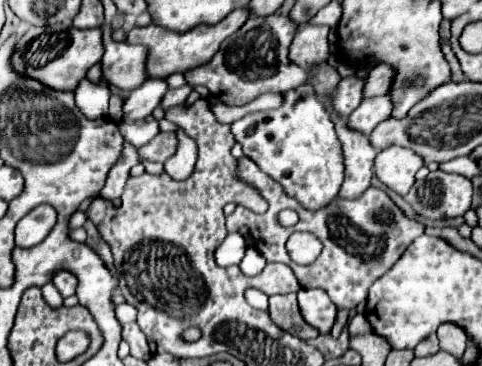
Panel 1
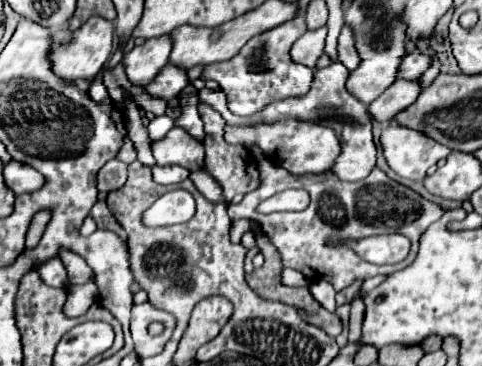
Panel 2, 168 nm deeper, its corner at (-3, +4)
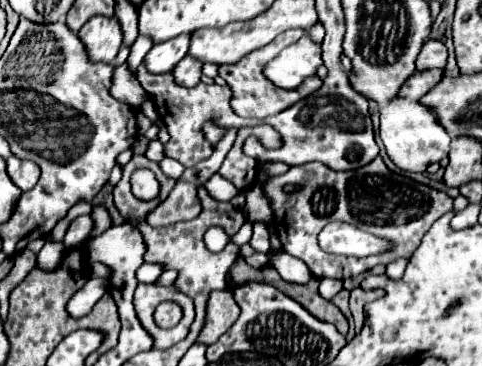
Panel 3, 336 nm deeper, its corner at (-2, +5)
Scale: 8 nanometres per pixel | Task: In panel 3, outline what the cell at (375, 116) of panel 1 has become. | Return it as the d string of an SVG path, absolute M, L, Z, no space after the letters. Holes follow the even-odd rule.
M442 69L416 71L414 75L410 75L410 79L406 79L406 83L402 85L402 91L398 91L396 97L418 101L422 95L426 95L440 81L440 77L442 77Z

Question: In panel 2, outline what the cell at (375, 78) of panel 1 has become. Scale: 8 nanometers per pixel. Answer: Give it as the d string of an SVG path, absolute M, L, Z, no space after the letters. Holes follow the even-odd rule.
M411 52L403 58L403 64L401 64L401 70L399 70L399 78L405 78L405 80L417 80L433 62L433 56L429 52Z

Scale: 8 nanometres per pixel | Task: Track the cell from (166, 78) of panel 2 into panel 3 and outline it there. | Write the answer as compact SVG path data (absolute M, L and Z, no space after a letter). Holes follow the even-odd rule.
M184 57L178 67L174 67L174 81L182 87L194 87L196 83L200 83L200 77L202 77L202 63L198 59L192 59L192 57Z

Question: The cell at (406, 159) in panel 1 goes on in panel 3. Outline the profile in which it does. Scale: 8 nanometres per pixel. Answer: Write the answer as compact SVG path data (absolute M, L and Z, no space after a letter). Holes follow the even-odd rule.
M394 99L380 109L380 139L394 165L412 173L424 173L430 163L444 159L450 145L450 135L438 125L432 111L418 101L408 103L404 99Z

